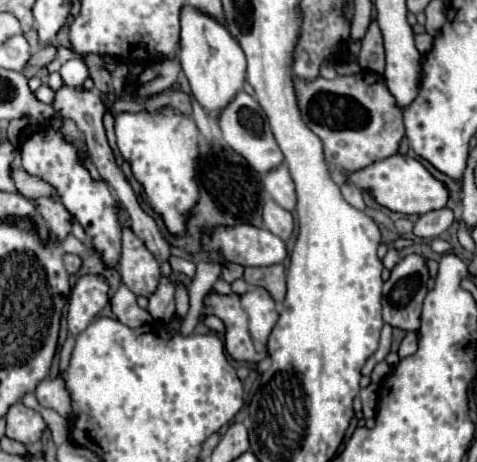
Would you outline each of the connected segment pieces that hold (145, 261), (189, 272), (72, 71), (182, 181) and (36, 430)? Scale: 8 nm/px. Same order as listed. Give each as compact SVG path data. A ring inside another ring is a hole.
M130 229L122 233L122 257L120 257L120 275L126 287L134 295L150 297L162 277L156 257L146 249Z
M170 255L168 263L170 263L170 267L172 267L172 275L176 275L176 273L184 273L186 277L194 277L196 267L194 267L194 263L192 263L192 261L188 261L188 259L184 259L184 257Z
M72 59L72 61L66 61L62 67L60 67L60 75L64 79L66 85L72 85L72 87L78 87L86 75L84 75L84 61L80 59Z
M172 109L162 111L162 115L148 113L120 113L116 115L116 141L122 157L130 161L134 177L142 183L150 205L156 213L162 215L166 227L174 235L184 235L186 215L190 207L194 207L194 195L198 195L198 187L194 187L194 159L198 159L198 127L192 119L176 115Z
M16 403L6 413L6 437L14 441L22 441L26 445L38 443L42 437L42 431L46 429L46 423L42 415L34 409L24 407L22 403Z

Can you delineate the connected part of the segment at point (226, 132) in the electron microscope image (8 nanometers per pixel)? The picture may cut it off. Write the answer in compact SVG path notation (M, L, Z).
M238 91L234 95L234 99L220 111L220 115L216 117L216 123L222 131L224 141L234 151L238 151L238 155L242 155L250 163L250 167L254 167L258 173L266 173L266 171L270 171L270 167L278 167L278 163L284 161L282 151L270 131L270 125L268 125L268 119L266 119L262 107L248 93Z

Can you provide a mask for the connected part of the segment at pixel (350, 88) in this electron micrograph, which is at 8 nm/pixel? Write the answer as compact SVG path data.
M362 71L358 77L338 75L334 79L316 77L312 81L294 77L294 89L300 117L320 137L328 165L344 173L354 173L398 151L404 137L402 109L396 105L382 75Z

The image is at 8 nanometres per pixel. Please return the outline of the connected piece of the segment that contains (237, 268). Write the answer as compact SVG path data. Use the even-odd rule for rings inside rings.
M226 263L226 265L222 267L222 277L224 277L228 283L232 283L234 279L240 279L240 277L242 277L242 271L244 271L244 267L242 267L242 265Z

